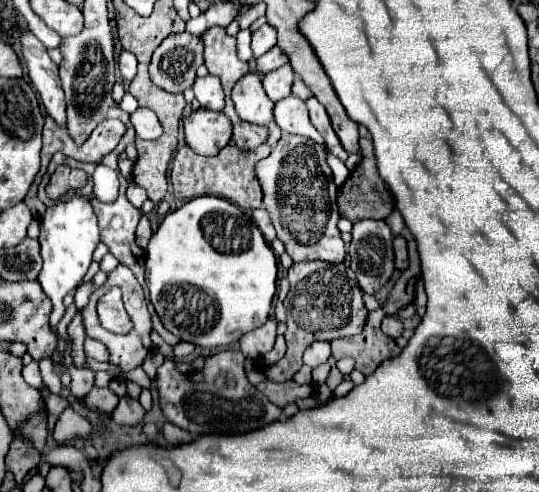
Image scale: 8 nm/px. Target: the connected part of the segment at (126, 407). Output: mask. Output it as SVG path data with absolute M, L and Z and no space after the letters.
M129 395L121 397L119 405L111 413L111 417L119 425L137 425L137 423L143 423L143 415L145 415L145 409L141 407L141 403L137 399L129 397Z

